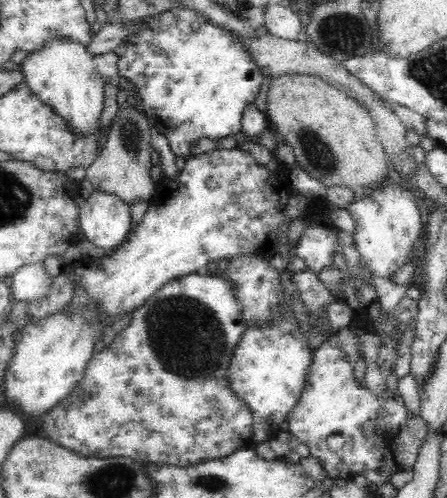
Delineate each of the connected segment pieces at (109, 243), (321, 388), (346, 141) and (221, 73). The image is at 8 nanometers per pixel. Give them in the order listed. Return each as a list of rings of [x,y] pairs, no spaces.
[[[94,191],[79,206],[80,230],[86,241],[112,252],[127,242],[132,227],[130,206],[113,194]]]
[[[338,340],[324,341],[311,356],[311,364],[304,378],[300,396],[292,410],[286,415],[288,434],[300,444],[306,444],[313,458],[330,479],[353,479],[364,470],[381,470],[383,476],[412,467],[422,444],[426,427],[420,415],[410,417],[400,397],[400,393],[384,392],[382,398],[375,398],[364,385],[358,384],[354,376],[354,366],[348,362],[346,354],[340,349]]]
[[[286,73],[272,79],[266,94],[268,94],[266,113],[268,122],[285,144],[292,148],[295,162],[310,176],[322,181],[331,190],[343,187],[348,188],[351,193],[366,193],[372,190],[372,187],[384,184],[386,173],[390,171],[389,158],[377,139],[370,116],[347,93],[334,88],[318,75]]]
[[[172,7],[163,14],[146,18],[146,30],[126,43],[124,55],[117,62],[117,78],[126,78],[141,98],[140,107],[147,117],[154,120],[154,128],[162,134],[175,158],[192,158],[192,146],[200,140],[222,140],[235,136],[241,130],[243,112],[262,88],[263,74],[251,61],[236,36],[216,28],[204,16],[193,10]]]

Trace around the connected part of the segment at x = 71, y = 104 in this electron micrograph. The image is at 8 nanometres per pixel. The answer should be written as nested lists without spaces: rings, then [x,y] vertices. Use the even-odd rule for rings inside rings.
[[[54,40],[48,43],[40,52],[28,54],[21,63],[24,80],[30,90],[69,126],[76,138],[90,138],[98,131],[100,114],[104,108],[104,77],[100,74],[94,59],[86,52],[85,45],[66,40]]]

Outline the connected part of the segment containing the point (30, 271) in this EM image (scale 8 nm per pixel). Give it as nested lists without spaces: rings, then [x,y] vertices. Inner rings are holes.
[[[21,267],[10,278],[12,300],[32,302],[48,294],[51,277],[39,267]]]

